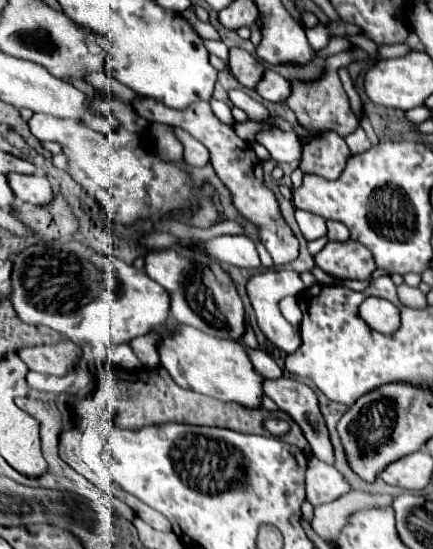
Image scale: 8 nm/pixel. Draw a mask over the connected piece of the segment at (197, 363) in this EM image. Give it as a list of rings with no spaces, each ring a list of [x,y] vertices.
[[[178,329],[176,335],[164,339],[158,347],[160,365],[170,373],[170,377],[184,389],[194,389],[196,393],[214,397],[218,401],[232,401],[246,409],[262,407],[262,383],[266,381],[252,365],[244,345],[234,341],[220,341],[208,337],[198,329]]]

